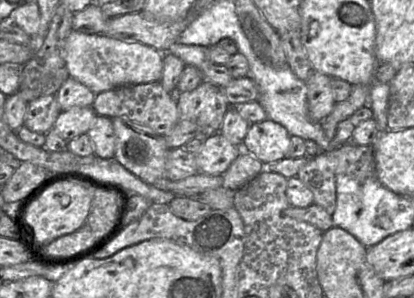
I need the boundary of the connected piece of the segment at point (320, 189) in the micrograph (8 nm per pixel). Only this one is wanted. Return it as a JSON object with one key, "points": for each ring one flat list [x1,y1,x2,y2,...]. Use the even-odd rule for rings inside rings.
{"points":[[349,141,339,147,320,152,299,169,297,177,313,193,314,203,324,208,331,217,336,209,336,176,339,174,347,175,357,182,364,182,376,176,373,146,361,146]]}

